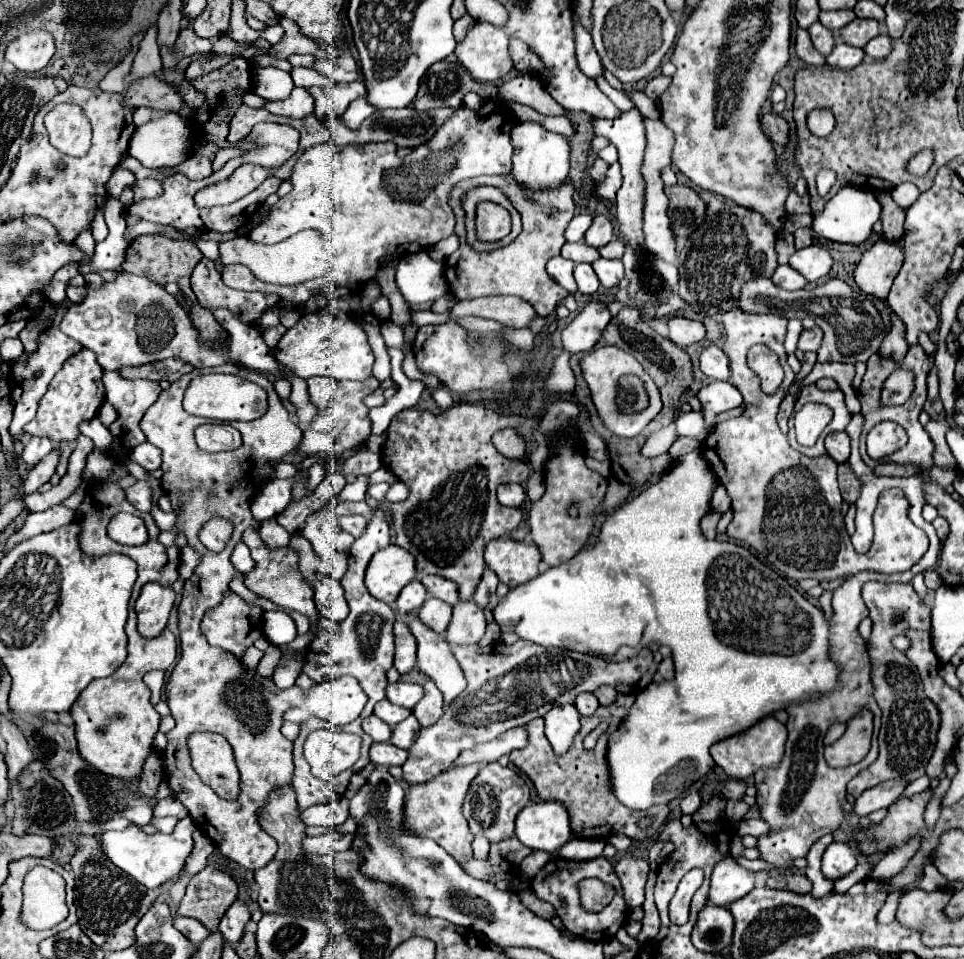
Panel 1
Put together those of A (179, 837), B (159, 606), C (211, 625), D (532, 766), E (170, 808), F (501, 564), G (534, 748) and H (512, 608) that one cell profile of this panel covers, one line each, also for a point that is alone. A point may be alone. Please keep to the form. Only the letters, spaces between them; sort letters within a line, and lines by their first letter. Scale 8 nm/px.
A
B
C
D G
E
F
H

